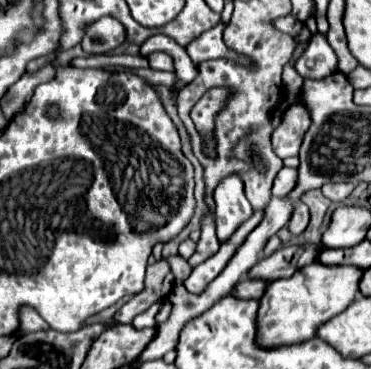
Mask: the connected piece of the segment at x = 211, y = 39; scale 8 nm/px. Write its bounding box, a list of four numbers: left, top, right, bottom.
[185,24,253,68]

